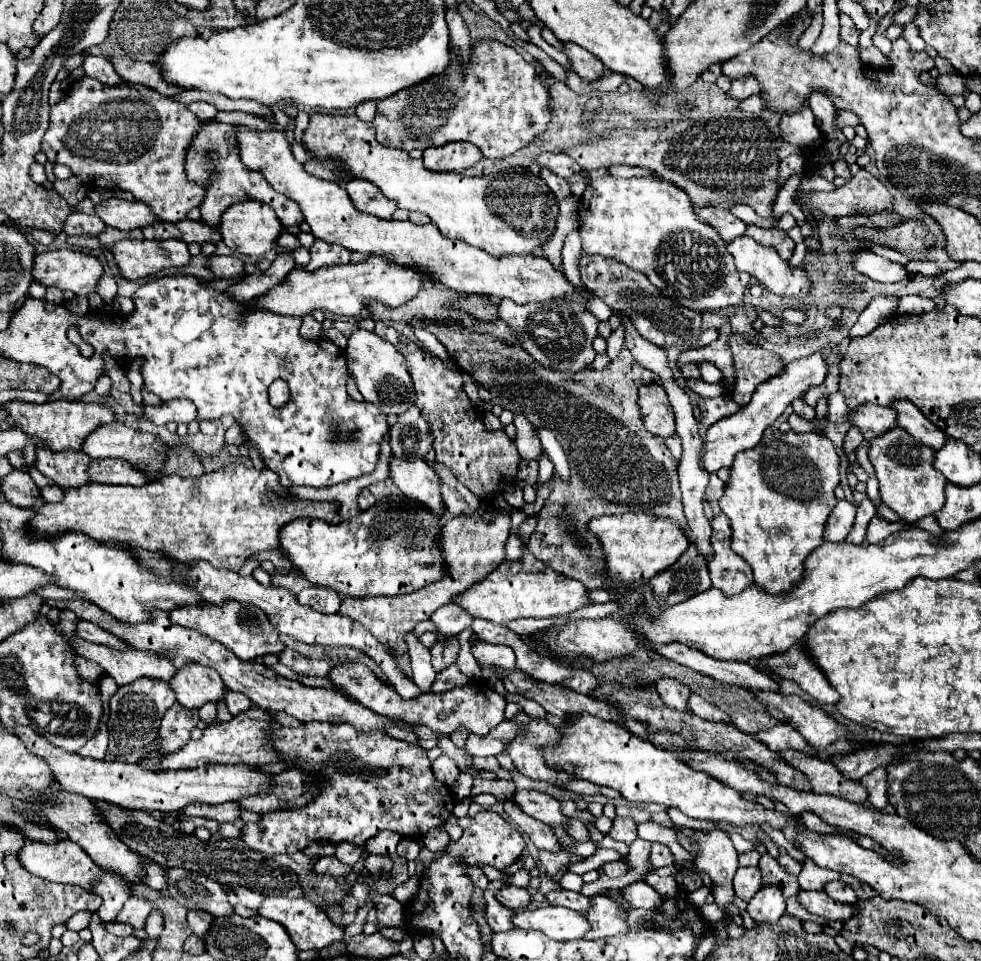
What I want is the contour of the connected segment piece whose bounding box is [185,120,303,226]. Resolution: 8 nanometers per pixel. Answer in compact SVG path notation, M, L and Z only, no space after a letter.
M213 120L203 122L201 124L201 132L199 136L195 136L193 146L189 150L187 156L187 176L193 182L199 182L201 186L205 186L207 194L201 208L201 220L217 226L223 210L227 210L227 206L235 204L235 202L245 202L245 200L259 200L269 204L281 224L285 226L299 226L299 222L303 222L303 216L299 214L299 206L295 206L295 202L291 202L287 196L271 190L271 186L267 186L267 180L263 178L263 174L257 174L253 170L247 170L241 162L239 162L239 150L235 150L235 138L231 138L231 124L217 124Z

